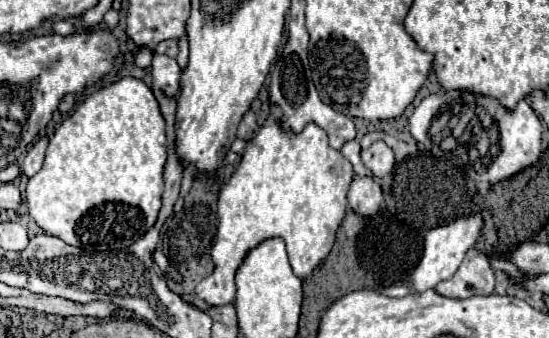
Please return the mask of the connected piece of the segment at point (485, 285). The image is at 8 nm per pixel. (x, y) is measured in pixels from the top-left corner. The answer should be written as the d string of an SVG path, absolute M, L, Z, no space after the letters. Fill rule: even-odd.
M469 249L457 273L439 283L435 291L449 299L469 299L475 295L491 295L495 289L495 273L485 253Z

